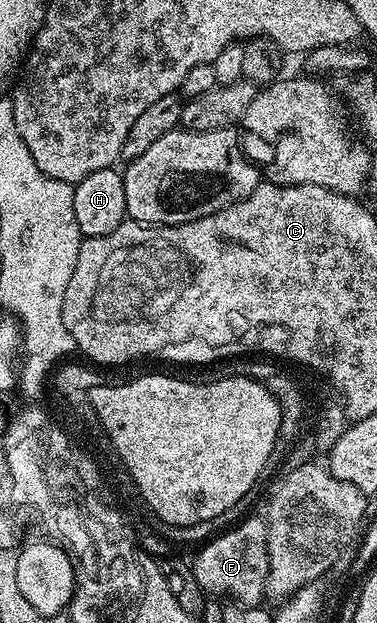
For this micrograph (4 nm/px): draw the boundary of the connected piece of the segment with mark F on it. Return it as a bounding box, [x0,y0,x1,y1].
[193,518,269,607]

